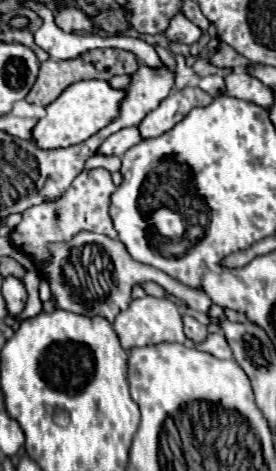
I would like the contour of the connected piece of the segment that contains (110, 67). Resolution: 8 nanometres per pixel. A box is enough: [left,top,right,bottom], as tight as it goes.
[27,48,139,106]

